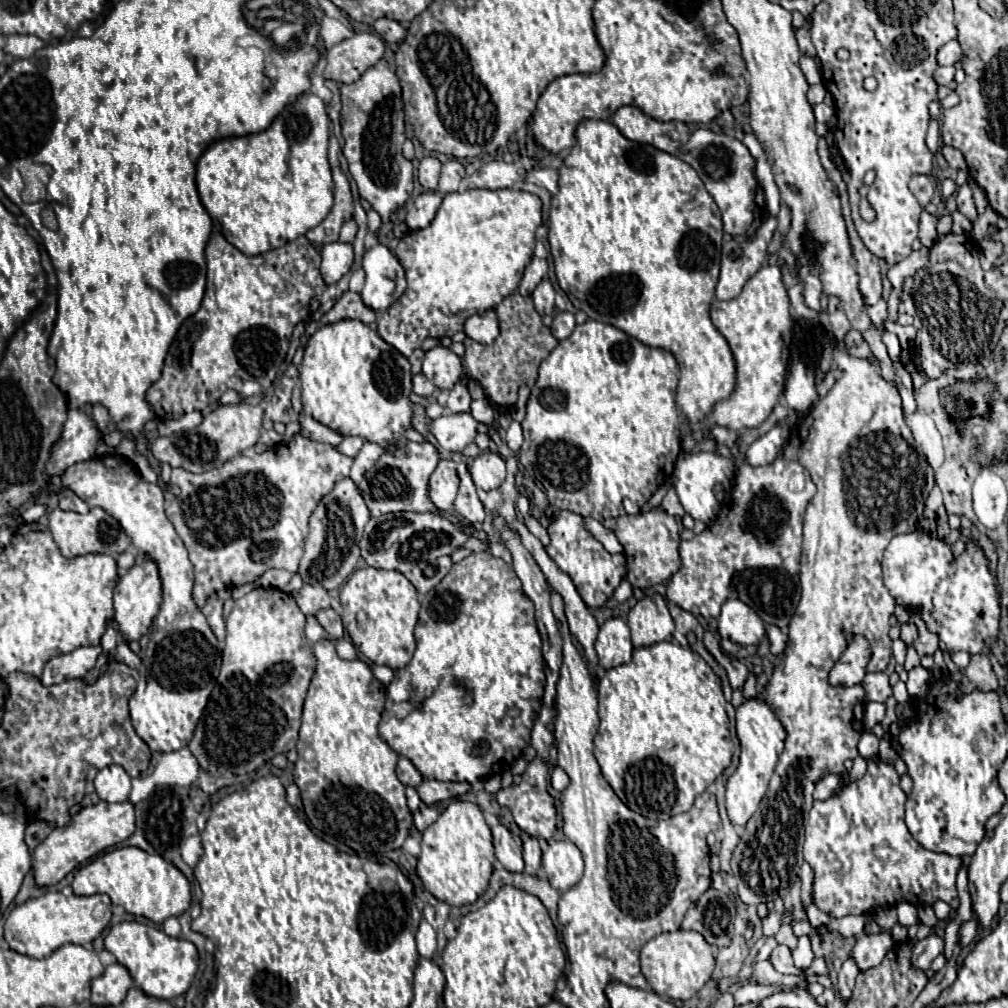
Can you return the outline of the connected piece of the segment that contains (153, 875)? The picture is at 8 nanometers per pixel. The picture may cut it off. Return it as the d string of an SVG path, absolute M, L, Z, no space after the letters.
M122 847L82 865L74 873L72 891L76 895L104 893L114 905L124 907L130 915L146 917L154 923L164 923L168 917L178 917L190 907L188 879L160 855L150 855L138 847Z

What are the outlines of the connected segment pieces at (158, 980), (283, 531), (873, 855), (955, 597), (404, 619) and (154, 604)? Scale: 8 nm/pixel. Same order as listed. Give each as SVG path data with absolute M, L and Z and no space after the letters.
M124 921L110 927L108 935L104 937L104 945L118 959L118 963L130 971L134 985L156 999L170 1001L178 995L184 995L198 969L198 951L190 941L172 939L164 931L144 923Z
M298 433L276 449L252 455L240 453L226 461L222 467L200 475L172 469L172 483L180 487L180 495L166 507L166 515L190 553L196 577L192 591L196 605L204 607L208 597L220 589L232 589L256 581L272 567L288 569L290 573L298 571L296 567L300 563L304 539L308 533L308 517L314 511L318 499L330 491L334 481L348 477L350 465L352 459L342 455L336 447L312 441Z
M872 757L868 759L868 771L862 779L856 779L848 785L844 785L840 789L840 793L836 793L834 797L826 799L826 801L816 801L812 811L810 811L810 821L806 825L806 843L804 843L804 859L806 863L812 867L814 871L814 885L812 885L812 901L814 905L828 913L830 917L834 919L840 919L840 917L846 917L846 915L866 915L866 913L872 913L874 909L878 907L896 907L898 903L906 901L906 903L912 903L916 907L924 907L924 905L934 905L936 901L946 901L952 911L958 909L960 905L960 899L958 899L958 891L956 891L956 873L958 873L958 867L962 865L962 859L960 857L952 857L952 855L946 855L946 853L934 853L934 851L926 851L908 831L908 827L904 825L904 803L906 803L906 793L900 789L900 775L896 773L896 769L890 765L890 763L884 763L880 757Z
M922 529L896 535L884 551L882 559L884 585L898 605L916 609L928 631L938 635L942 653L968 651L970 655L990 653L998 637L1000 601L996 577L990 573L988 557L976 541L966 543L962 555L954 555L952 547L942 539L930 537Z
M374 567L358 569L350 575L340 591L342 621L354 647L376 665L402 669L416 649L414 625L418 621L418 593L414 585L398 571L382 571Z
M140 557L140 563L130 567L130 571L118 579L114 589L114 621L122 637L126 641L138 641L152 625L152 619L156 617L160 605L162 605L162 579L158 573L158 565L150 557Z

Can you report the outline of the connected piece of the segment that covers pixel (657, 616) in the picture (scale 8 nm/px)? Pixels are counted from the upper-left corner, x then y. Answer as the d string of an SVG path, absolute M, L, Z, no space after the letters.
M646 595L628 613L634 647L646 647L668 639L674 633L674 621L662 595Z

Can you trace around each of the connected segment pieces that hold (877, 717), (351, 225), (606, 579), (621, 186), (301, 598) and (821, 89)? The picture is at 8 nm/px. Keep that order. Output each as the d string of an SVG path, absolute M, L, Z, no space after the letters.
M870 703L868 711L864 711L864 729L870 731L874 725L878 725L884 719L886 711L882 707L882 703Z
M354 219L346 221L346 223L342 225L342 229L340 229L340 241L342 241L342 243L352 243L354 237L356 237L356 231L358 231L356 221L354 221Z
M562 511L560 517L552 519L548 525L548 535L550 535L550 545L546 547L548 555L552 557L552 561L570 575L570 579L574 581L580 597L584 599L584 603L594 609L604 605L604 601L612 595L612 591L620 585L622 575L626 573L626 561L624 555L610 555L600 541L596 541L582 525L582 517L570 511Z
M584 119L578 123L576 127L576 143L570 149L568 157L564 159L562 167L560 167L560 179L558 179L558 193L552 197L552 207L550 207L550 219L548 219L548 243L550 243L550 251L552 251L552 259L554 259L554 267L556 273L560 275L560 279L566 281L570 295L576 299L578 307L596 321L602 323L610 323L614 327L618 327L620 331L628 333L630 337L638 339L640 343L648 345L648 347L660 347L670 351L676 361L678 361L678 369L680 369L680 381L678 381L678 389L676 389L676 403L680 407L680 411L692 421L700 421L706 417L706 413L714 407L716 401L726 399L726 395L730 395L730 391L734 389L734 357L732 351L726 343L726 339L720 335L720 331L712 325L710 315L708 315L708 307L710 301L714 297L714 287L718 281L718 271L720 271L720 247L722 247L722 219L718 213L718 207L714 203L714 199L710 197L710 193L706 191L704 183L700 181L700 177L696 175L696 171L684 163L682 159L664 153L652 145L642 145L636 141L626 139L612 123L608 121L594 121L594 119Z
M302 585L302 589L294 593L294 599L304 615L314 615L318 609L330 607L330 595L322 585Z
M824 83L810 85L810 91L808 91L808 101L810 101L810 105L814 107L816 103L823 102L826 93L827 89Z

